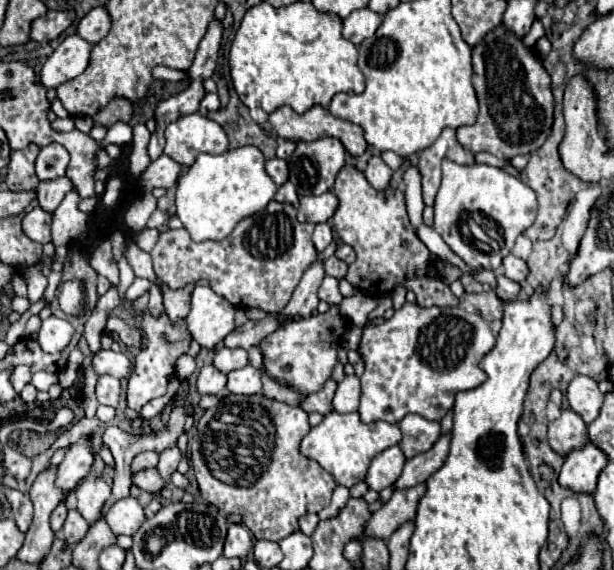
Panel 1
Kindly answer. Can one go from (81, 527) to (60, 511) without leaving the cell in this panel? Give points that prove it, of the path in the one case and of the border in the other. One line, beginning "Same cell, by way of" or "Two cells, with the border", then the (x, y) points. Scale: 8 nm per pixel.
Two cells, with the border (60, 533), (62, 531), (63, 524), (65, 523), (68, 511)

